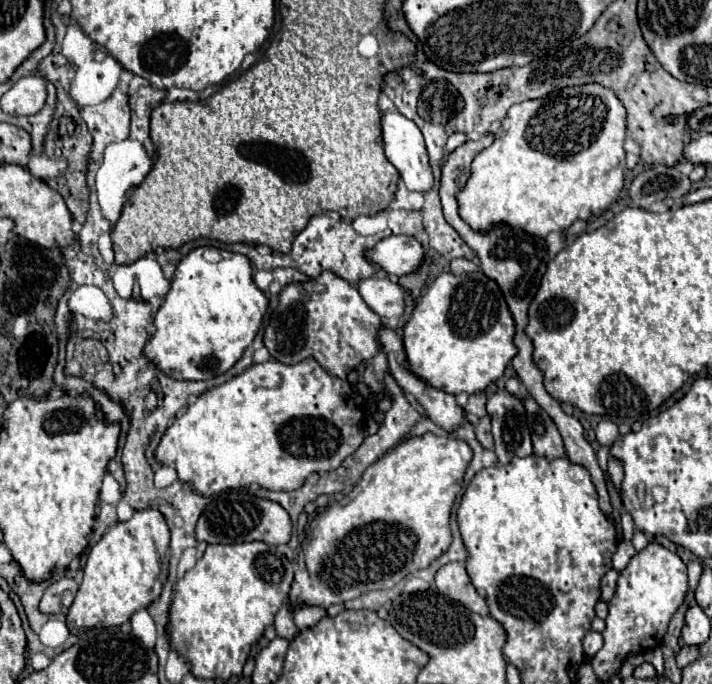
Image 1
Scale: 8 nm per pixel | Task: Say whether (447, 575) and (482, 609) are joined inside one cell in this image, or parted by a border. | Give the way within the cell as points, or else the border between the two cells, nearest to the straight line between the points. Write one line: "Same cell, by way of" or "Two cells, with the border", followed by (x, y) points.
Same cell, by way of (460, 592)

